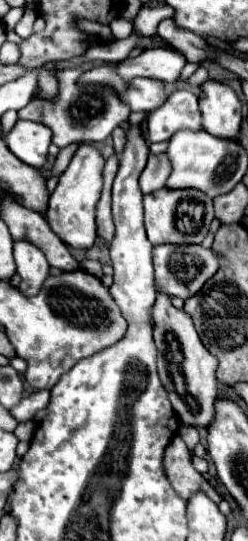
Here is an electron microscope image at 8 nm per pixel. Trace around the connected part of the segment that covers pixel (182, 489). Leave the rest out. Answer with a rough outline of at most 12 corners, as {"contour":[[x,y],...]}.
{"contour":[[184,440],[166,448],[164,468],[172,488],[188,500],[202,490],[216,504],[220,494],[190,462]]}

